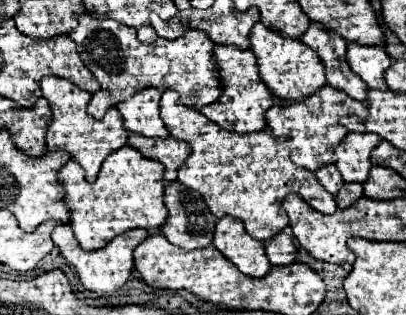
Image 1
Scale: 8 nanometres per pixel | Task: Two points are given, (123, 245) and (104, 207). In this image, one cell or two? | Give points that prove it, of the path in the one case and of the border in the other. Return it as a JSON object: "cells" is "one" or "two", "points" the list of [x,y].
{"cells":"two","points":[[70,225],[80,246],[88,252],[101,250],[114,238],[133,229],[141,228],[147,230],[150,234]]}

